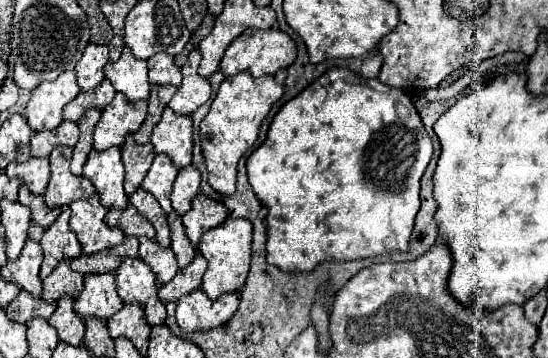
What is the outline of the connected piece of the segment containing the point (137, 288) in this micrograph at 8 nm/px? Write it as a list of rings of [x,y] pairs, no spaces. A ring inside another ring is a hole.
[[[124,259],[116,271],[118,295],[126,305],[138,303],[144,309],[148,325],[162,325],[166,321],[166,307],[158,299],[156,275],[142,263],[142,259]]]

